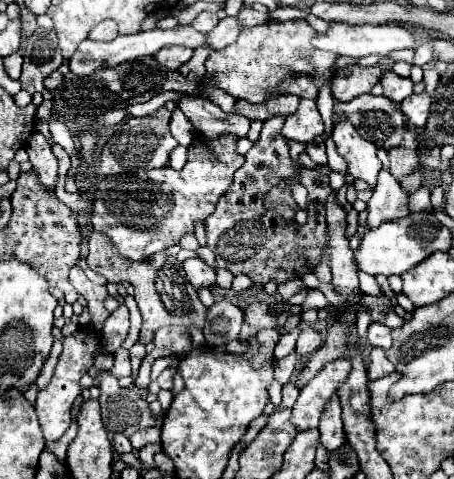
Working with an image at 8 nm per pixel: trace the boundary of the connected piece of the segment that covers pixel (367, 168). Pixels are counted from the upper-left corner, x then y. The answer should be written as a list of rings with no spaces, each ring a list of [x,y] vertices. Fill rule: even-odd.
[[[341,118],[333,124],[333,140],[337,144],[337,152],[349,162],[349,174],[375,186],[377,176],[381,172],[377,146],[363,140],[355,126],[347,122],[347,118]]]

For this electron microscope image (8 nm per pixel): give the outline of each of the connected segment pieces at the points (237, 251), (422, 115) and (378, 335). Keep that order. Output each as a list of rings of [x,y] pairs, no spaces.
[[[273,116],[269,120],[263,122],[263,130],[259,140],[255,142],[255,146],[245,154],[245,164],[235,172],[233,184],[229,186],[229,190],[221,196],[221,200],[217,202],[215,212],[205,220],[205,230],[207,230],[207,246],[217,254],[215,262],[221,268],[231,270],[233,274],[243,272],[249,278],[253,278],[255,284],[263,284],[263,282],[287,282],[291,278],[299,278],[301,274],[313,270],[313,266],[319,262],[323,246],[325,246],[325,234],[327,234],[327,220],[325,220],[325,202],[327,202],[327,194],[331,194],[331,184],[329,184],[329,176],[321,174],[319,170],[309,170],[303,168],[301,172],[301,182],[303,186],[309,190],[309,198],[307,198],[307,206],[311,206],[311,216],[307,216],[307,224],[299,226],[295,222],[285,222],[283,218],[275,220],[271,212],[267,212],[263,208],[263,196],[267,190],[271,190],[275,184],[279,184],[281,180],[291,180],[293,174],[297,172],[295,162],[289,156],[289,146],[287,140],[283,138],[281,130],[283,130],[283,122],[285,116]]]
[[[411,94],[401,102],[403,114],[409,118],[409,122],[417,128],[423,128],[427,124],[427,114],[431,110],[431,98],[429,94]]]
[[[373,322],[369,326],[369,332],[367,332],[367,340],[371,346],[381,346],[385,350],[389,350],[393,346],[393,338],[391,338],[391,328],[383,326],[381,322]]]

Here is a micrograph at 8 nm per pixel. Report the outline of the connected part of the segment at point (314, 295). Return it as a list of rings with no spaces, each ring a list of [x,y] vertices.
[[[311,290],[301,308],[303,308],[303,310],[311,310],[311,308],[315,308],[315,310],[319,310],[319,308],[329,308],[329,302],[327,302],[327,298],[321,294],[321,290]]]

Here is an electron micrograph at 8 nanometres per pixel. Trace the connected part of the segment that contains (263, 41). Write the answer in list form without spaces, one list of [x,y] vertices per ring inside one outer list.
[[[269,20],[265,24],[245,28],[235,44],[211,52],[207,58],[207,78],[215,78],[217,86],[223,88],[237,100],[247,100],[253,104],[265,104],[271,98],[281,96],[279,86],[293,76],[309,74],[317,90],[331,82],[334,76],[332,66],[338,56],[329,51],[317,50],[311,46],[311,40],[317,32],[305,20],[291,22],[275,22]]]

